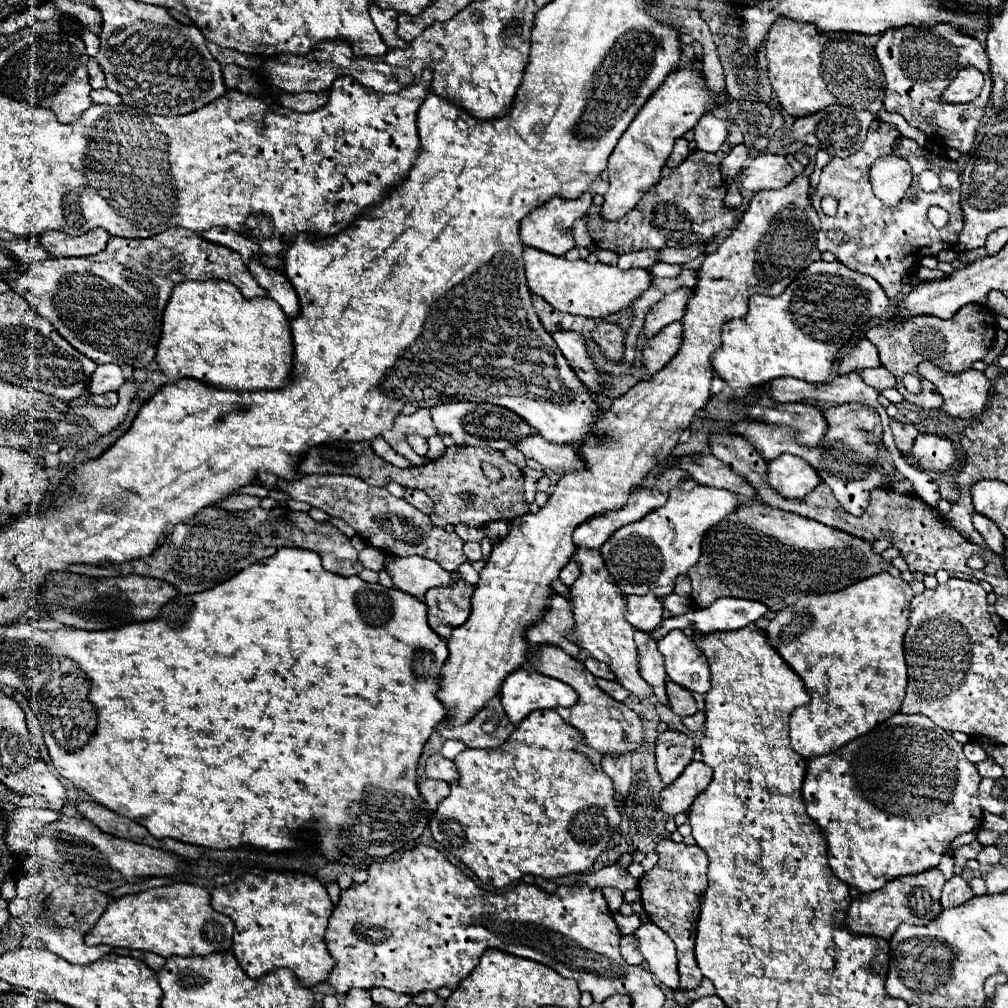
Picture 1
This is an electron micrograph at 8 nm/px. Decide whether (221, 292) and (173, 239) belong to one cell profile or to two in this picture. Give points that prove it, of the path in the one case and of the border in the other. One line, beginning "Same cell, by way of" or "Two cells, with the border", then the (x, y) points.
Two cells, with the border (158, 341), (161, 334), (164, 308), (170, 299), (171, 291), (176, 284), (184, 280), (222, 279), (227, 283), (237, 286), (246, 298), (268, 297)

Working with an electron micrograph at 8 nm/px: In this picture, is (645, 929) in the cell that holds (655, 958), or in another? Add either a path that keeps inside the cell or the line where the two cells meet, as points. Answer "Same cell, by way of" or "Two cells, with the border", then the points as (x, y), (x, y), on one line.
Same cell, by way of (647, 944)

